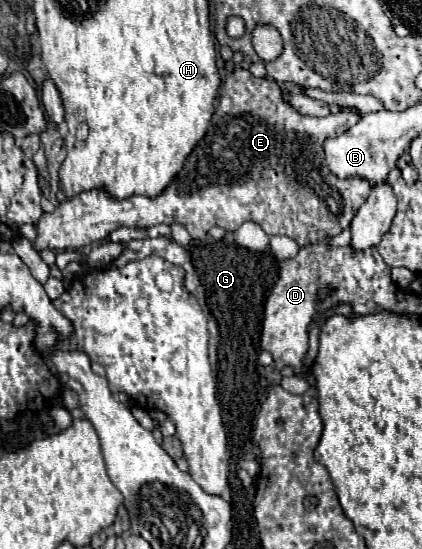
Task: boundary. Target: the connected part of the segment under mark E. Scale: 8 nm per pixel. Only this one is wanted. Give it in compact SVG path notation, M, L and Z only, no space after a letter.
M236 68L220 88L220 98L216 102L216 112L204 140L188 156L182 172L174 182L156 198L130 196L126 200L112 200L104 190L90 190L62 202L52 214L42 214L36 230L38 236L32 242L34 250L66 250L84 248L92 242L100 242L110 236L120 226L156 226L156 224L182 224L192 240L202 240L212 226L220 226L234 232L240 224L252 220L262 226L268 236L288 236L298 242L298 246L326 242L328 238L346 230L358 212L358 208L368 200L370 184L346 184L336 178L324 160L324 140L344 134L350 126L360 120L356 110L342 110L326 118L304 116L284 100L284 92L278 82L270 78L256 78L244 68Z

